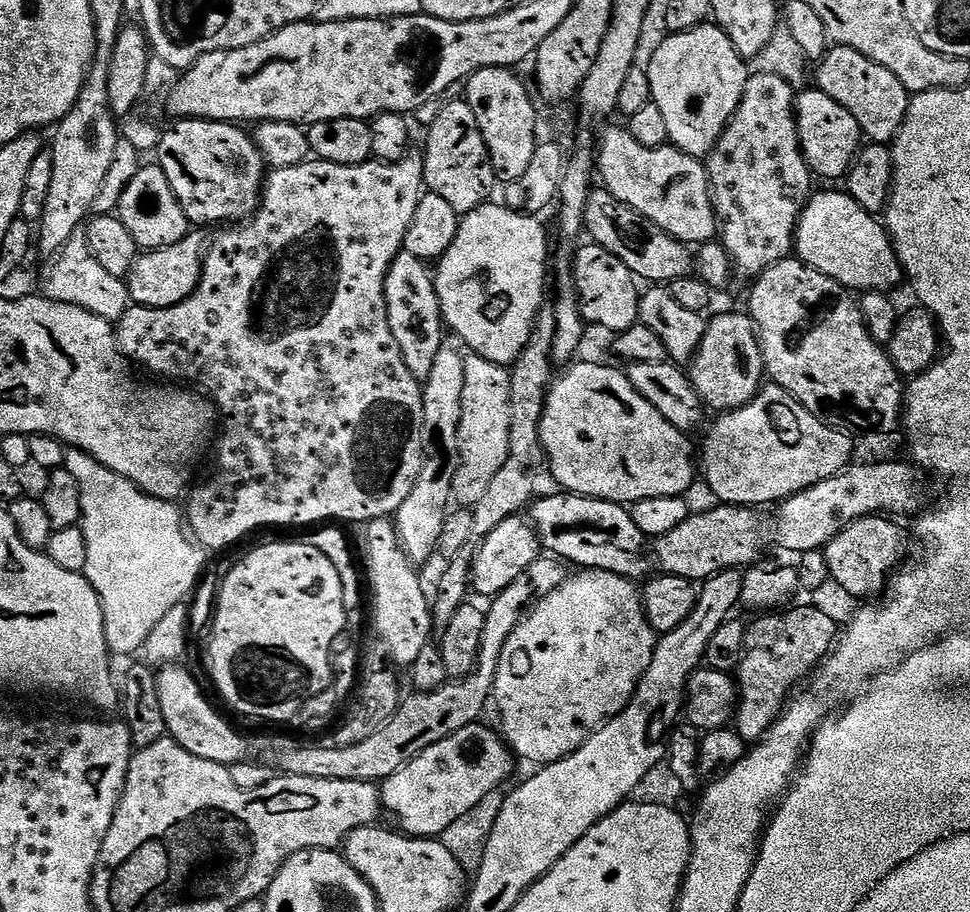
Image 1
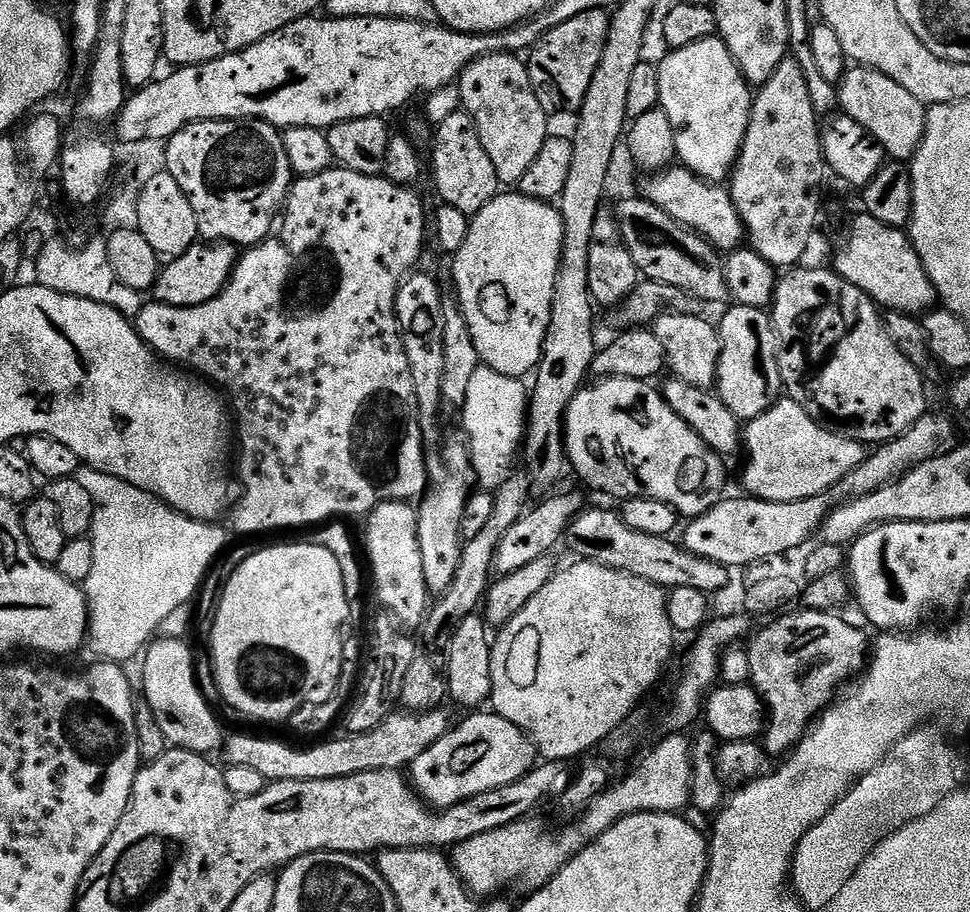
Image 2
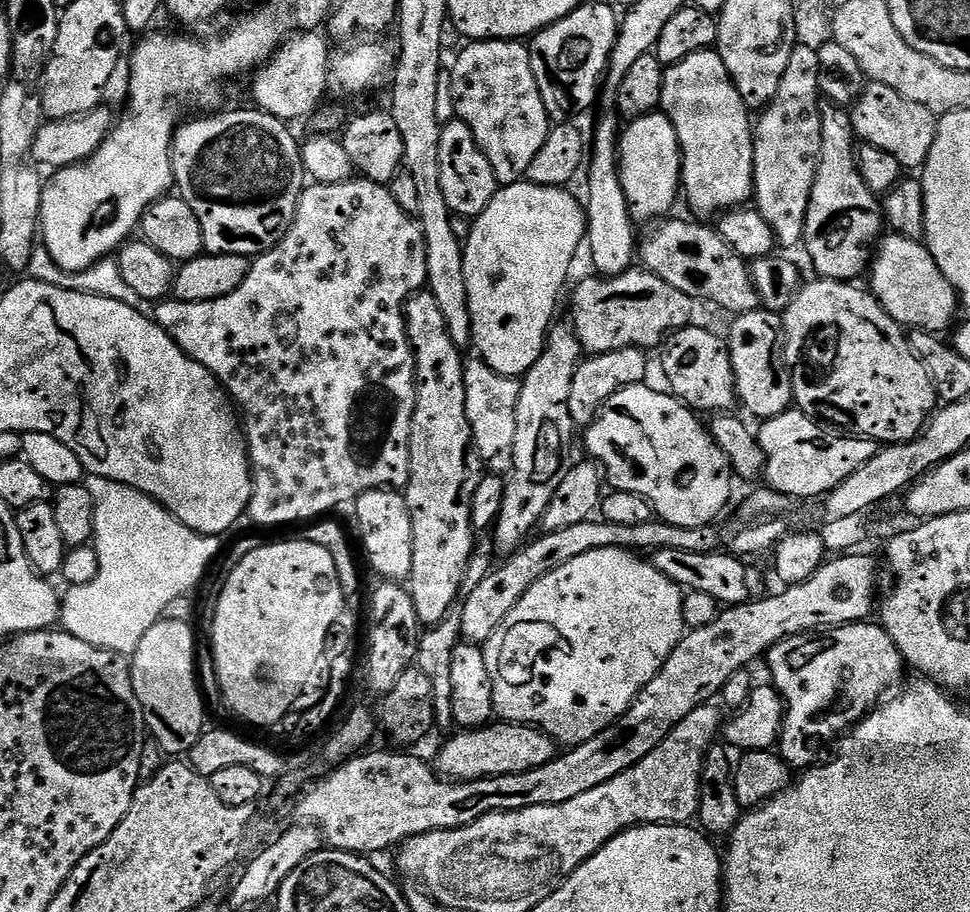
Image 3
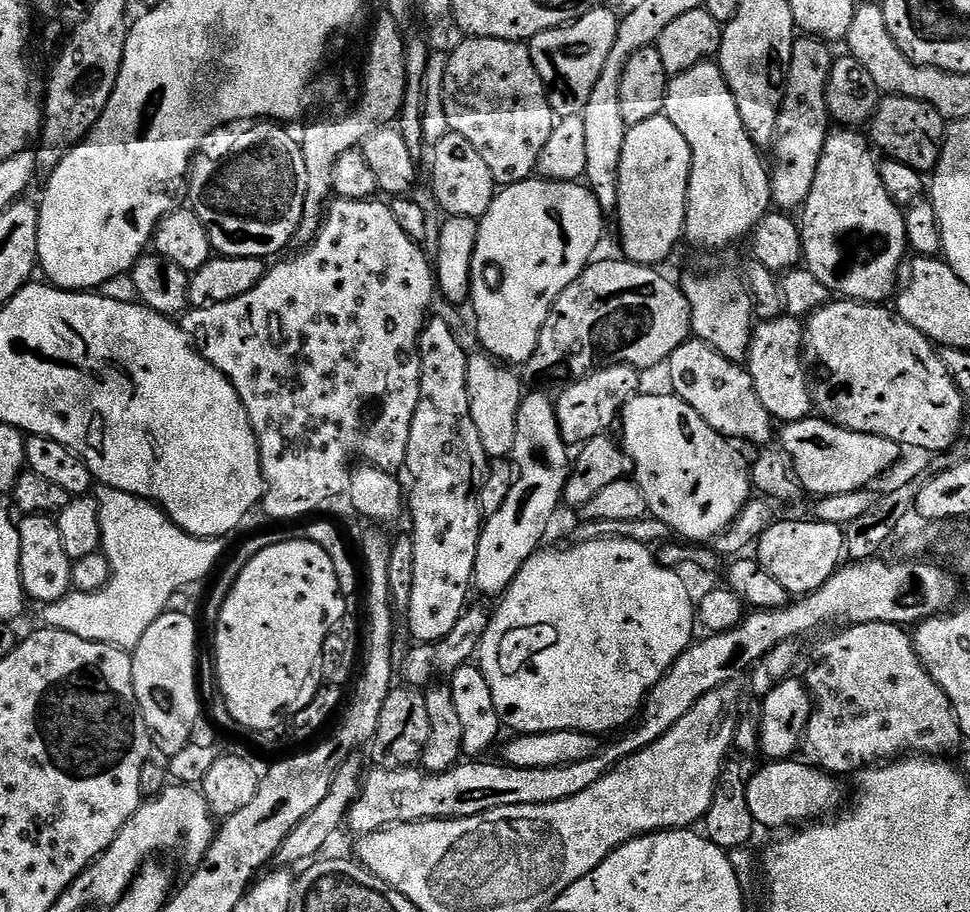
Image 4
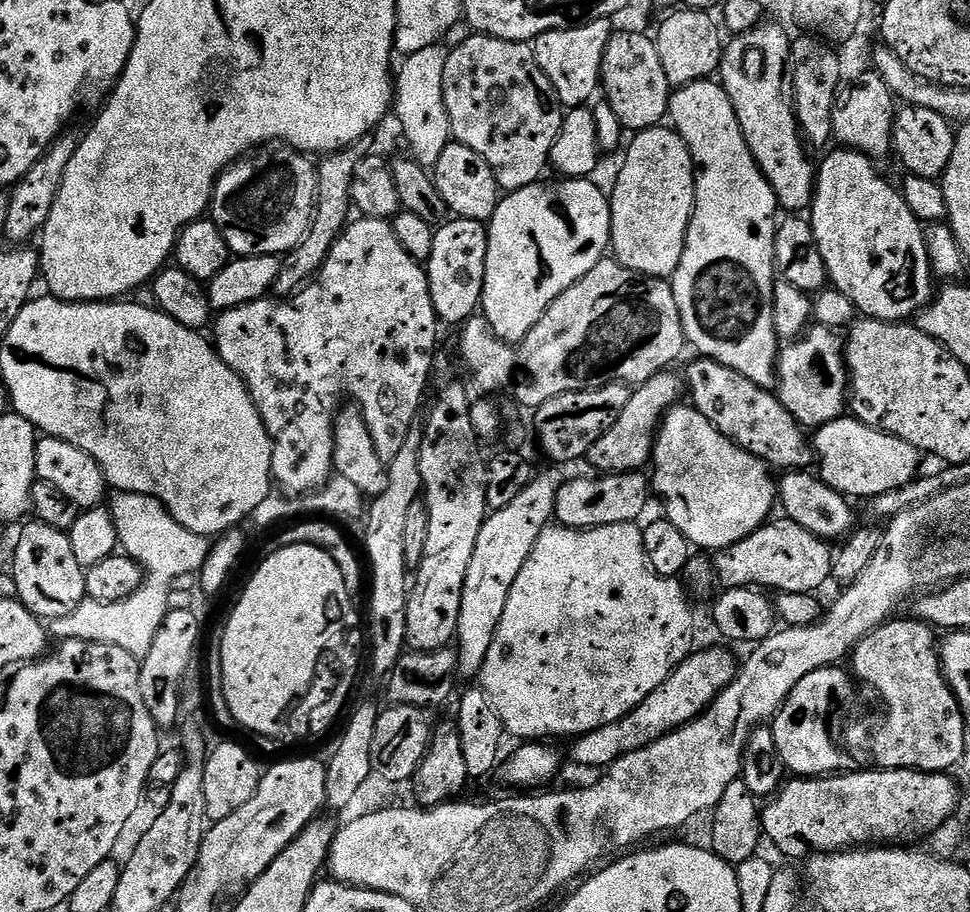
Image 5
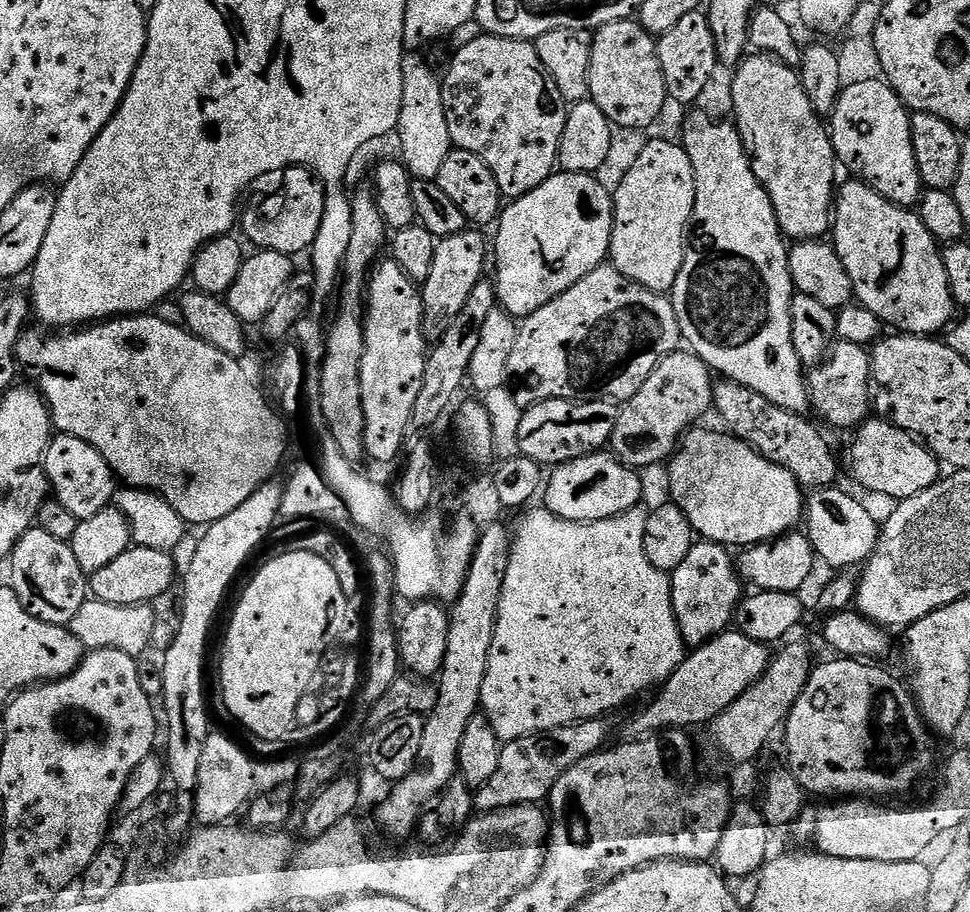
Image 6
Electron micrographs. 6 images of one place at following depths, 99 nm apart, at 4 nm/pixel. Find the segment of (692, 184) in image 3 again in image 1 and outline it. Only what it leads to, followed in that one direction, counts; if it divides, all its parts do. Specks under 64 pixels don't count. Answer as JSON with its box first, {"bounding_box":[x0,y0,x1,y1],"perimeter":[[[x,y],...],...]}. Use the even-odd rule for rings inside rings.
{"bounding_box":[646,22,750,158],"perimeter":[[[709,22],[689,32],[674,32],[665,37],[653,50],[652,61],[646,64],[652,87],[652,103],[658,106],[658,110],[662,110],[668,144],[691,156],[707,158],[716,149],[720,136],[742,102],[750,75],[749,65],[738,54],[738,50],[734,50],[734,42],[730,42],[730,38],[715,23]]]}

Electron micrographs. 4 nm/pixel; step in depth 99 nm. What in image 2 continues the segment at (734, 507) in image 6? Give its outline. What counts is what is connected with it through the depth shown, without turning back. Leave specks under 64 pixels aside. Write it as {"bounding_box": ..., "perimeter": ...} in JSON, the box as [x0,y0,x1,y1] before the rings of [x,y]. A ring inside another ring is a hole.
{"bounding_box":[562,376,725,517],"perimeter":[[[620,376],[601,379],[581,387],[568,403],[562,421],[566,460],[586,483],[608,496],[649,496],[666,502],[681,517],[701,516],[708,511],[706,497],[720,488],[725,461],[678,418],[659,391],[643,380],[624,380]]]}

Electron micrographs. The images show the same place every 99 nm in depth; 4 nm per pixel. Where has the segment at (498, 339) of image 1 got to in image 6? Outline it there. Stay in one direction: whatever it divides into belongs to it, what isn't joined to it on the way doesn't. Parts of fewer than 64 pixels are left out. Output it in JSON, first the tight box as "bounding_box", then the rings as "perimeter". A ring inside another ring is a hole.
{"bounding_box":[494,171,616,318],"perimeter":[[[557,171],[542,186],[530,190],[530,194],[515,197],[512,204],[503,209],[495,225],[494,268],[496,264],[496,299],[499,307],[512,317],[523,318],[534,314],[546,302],[562,295],[586,274],[600,267],[609,259],[612,247],[612,223],[616,217],[614,196],[602,181],[586,172]]]}

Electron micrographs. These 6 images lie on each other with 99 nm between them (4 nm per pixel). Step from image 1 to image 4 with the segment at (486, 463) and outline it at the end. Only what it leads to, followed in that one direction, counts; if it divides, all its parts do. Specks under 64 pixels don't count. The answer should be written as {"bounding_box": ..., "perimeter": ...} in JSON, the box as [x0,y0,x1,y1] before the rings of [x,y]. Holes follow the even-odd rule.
{"bounding_box":[467,352,524,459],"perimeter":[[[482,352],[471,353],[467,362],[467,393],[470,394],[471,417],[482,439],[489,459],[505,459],[512,453],[516,418],[524,397],[524,389],[509,369]]]}

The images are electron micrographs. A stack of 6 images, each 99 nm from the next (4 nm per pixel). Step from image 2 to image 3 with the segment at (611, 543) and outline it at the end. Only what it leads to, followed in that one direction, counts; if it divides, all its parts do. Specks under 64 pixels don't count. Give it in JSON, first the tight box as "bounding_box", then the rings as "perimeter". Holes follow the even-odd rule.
{"bounding_box":[650,548,760,606],"perimeter":[[[659,548],[650,556],[652,565],[666,578],[670,578],[681,588],[690,592],[710,594],[717,605],[731,606],[747,604],[749,600],[757,599],[760,588],[760,576],[752,568],[747,568],[741,557],[728,550],[715,552],[691,552],[690,550],[670,550]]]}

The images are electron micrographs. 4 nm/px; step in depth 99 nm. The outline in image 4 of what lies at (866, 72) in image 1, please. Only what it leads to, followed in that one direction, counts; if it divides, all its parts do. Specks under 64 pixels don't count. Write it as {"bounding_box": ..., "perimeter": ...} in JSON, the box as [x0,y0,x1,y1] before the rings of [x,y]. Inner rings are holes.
{"bounding_box":[870,95,946,174],"perimeter":[[[885,95],[876,106],[876,113],[872,115],[870,121],[870,140],[877,149],[879,147],[884,151],[883,155],[890,160],[897,160],[922,174],[931,174],[935,172],[940,155],[944,149],[944,138],[946,135],[946,122],[934,106],[926,102],[918,102],[914,98],[902,98],[901,96]]]}

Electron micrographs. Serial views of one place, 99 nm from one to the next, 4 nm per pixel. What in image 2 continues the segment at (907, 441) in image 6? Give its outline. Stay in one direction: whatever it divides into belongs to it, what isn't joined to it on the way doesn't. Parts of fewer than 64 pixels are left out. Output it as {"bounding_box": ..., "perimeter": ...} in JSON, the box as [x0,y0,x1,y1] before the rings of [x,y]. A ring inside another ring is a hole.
{"bounding_box":[744,398,865,502],"perimeter":[[[781,398],[762,415],[746,424],[748,465],[744,468],[744,488],[749,497],[770,502],[798,502],[823,496],[850,470],[862,463],[865,445],[822,425],[793,400]]]}

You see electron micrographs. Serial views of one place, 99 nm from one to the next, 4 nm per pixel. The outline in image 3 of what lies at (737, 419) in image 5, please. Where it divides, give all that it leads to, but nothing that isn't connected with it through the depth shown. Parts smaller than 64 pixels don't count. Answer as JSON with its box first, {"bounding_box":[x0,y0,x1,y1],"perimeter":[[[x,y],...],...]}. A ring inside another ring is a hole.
{"bounding_box":[660,326,737,414],"perimeter":[[[689,326],[671,333],[662,345],[664,353],[660,364],[671,395],[687,404],[697,414],[719,414],[732,412],[737,407],[736,383],[728,341],[723,335],[711,332],[708,328]]]}

